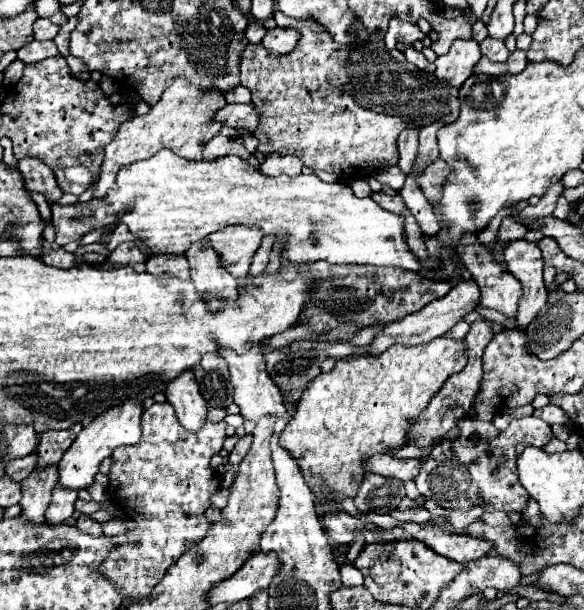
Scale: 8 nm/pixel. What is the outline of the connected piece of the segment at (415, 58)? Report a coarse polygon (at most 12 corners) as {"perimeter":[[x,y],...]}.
{"perimeter":[[407,48],[403,54],[413,66],[429,72],[435,70],[431,62],[417,52],[415,48]]}

